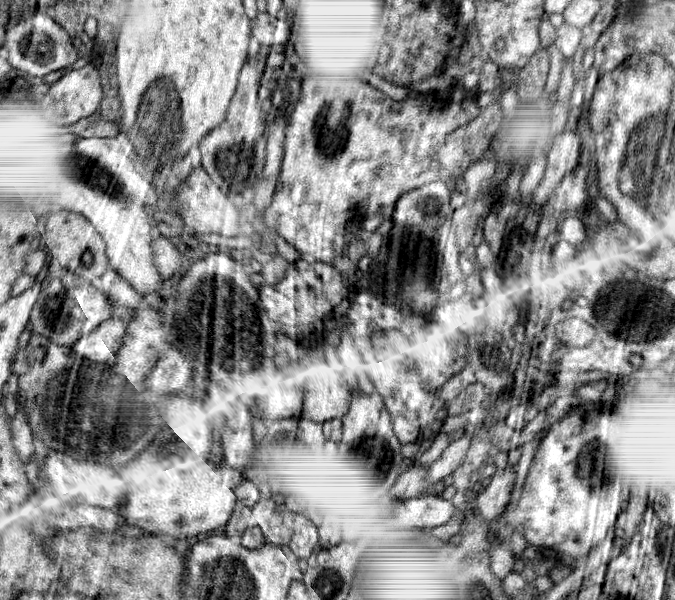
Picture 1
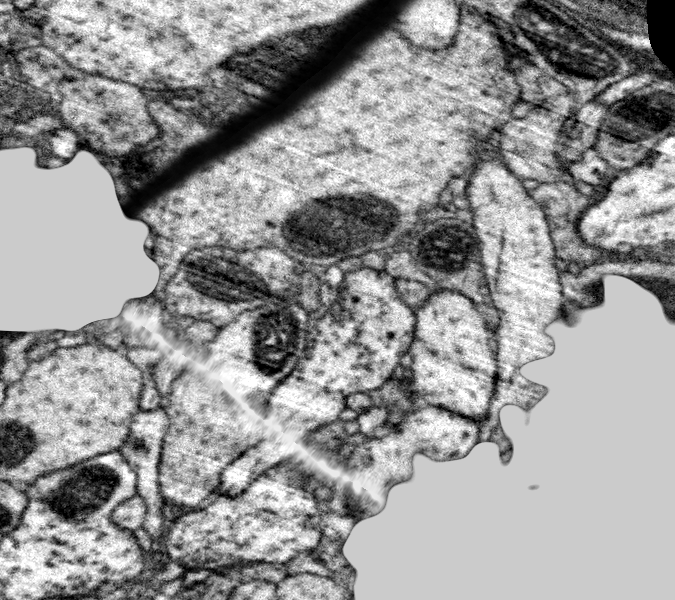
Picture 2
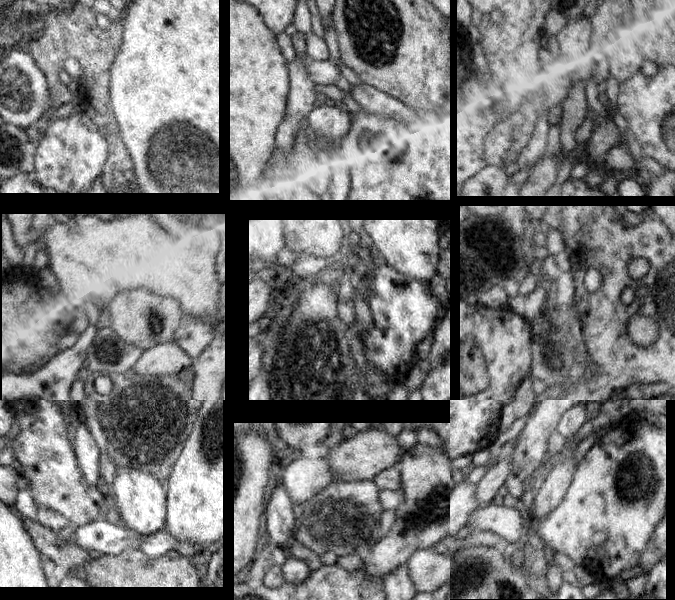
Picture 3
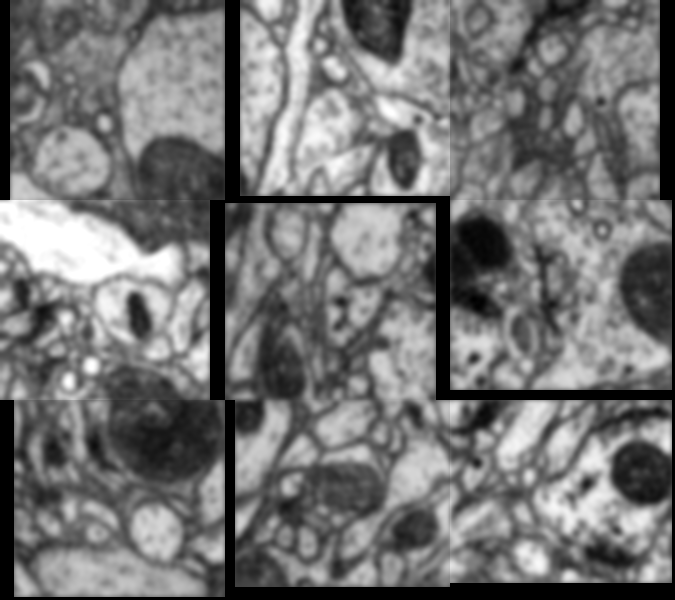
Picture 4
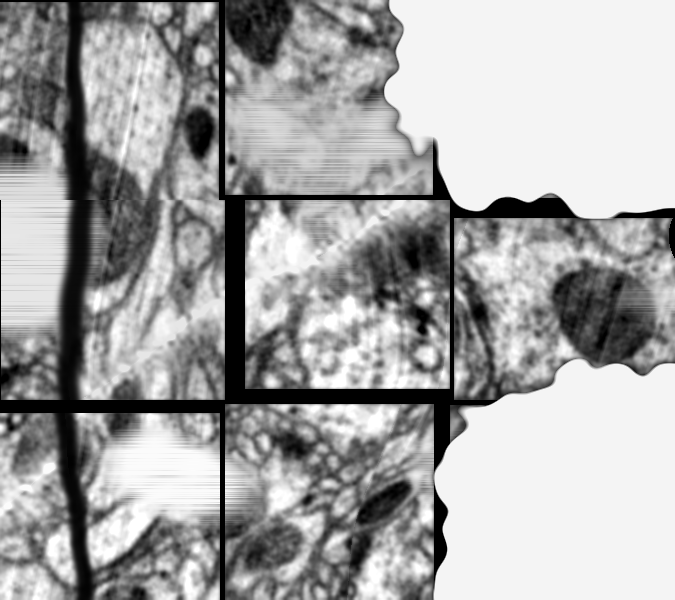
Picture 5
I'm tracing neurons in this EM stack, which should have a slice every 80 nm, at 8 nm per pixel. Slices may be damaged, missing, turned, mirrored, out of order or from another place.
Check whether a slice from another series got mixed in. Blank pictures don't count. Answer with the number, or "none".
2

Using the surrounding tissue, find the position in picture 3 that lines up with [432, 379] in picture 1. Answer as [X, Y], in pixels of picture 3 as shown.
[500, 391]

